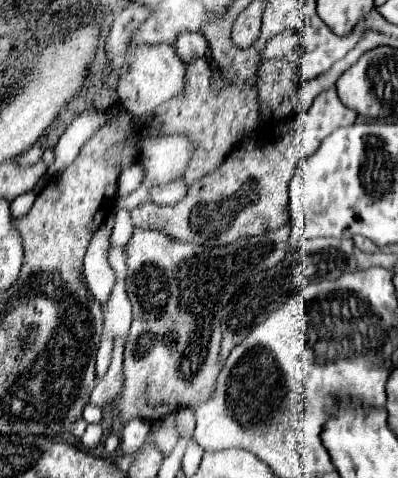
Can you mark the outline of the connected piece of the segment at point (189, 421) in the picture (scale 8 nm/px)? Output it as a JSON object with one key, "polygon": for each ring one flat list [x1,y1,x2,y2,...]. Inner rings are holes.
{"polygon":[[185,408,185,410,177,412,175,426,177,426,179,436,191,438,193,436,193,430,195,430,195,414,193,414,193,410,191,408]]}

